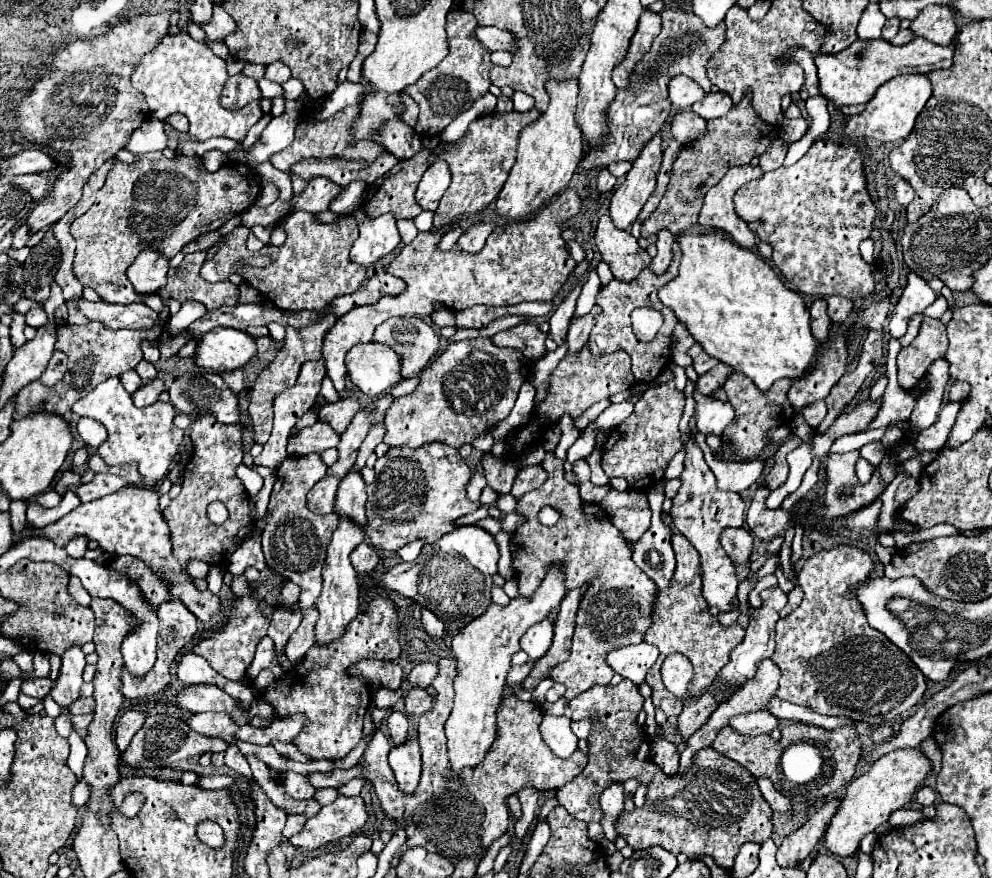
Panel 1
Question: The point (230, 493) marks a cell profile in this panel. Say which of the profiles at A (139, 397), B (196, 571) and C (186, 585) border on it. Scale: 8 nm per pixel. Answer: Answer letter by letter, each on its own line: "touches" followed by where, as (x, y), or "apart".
A: apart
B: touches (195, 560)
C: touches (171, 544)

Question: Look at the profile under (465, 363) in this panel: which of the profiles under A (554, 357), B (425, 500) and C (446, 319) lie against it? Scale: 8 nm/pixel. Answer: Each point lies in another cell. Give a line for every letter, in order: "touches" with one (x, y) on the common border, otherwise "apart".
A: touches (531, 371)
B: touches (425, 444)
C: apart

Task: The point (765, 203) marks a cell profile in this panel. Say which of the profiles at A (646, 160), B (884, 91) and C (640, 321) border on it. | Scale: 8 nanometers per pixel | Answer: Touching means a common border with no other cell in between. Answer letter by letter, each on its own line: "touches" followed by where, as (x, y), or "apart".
A: apart
B: touches (849, 139)
C: apart

